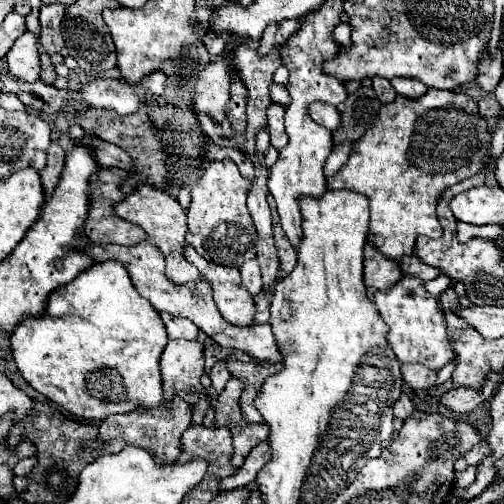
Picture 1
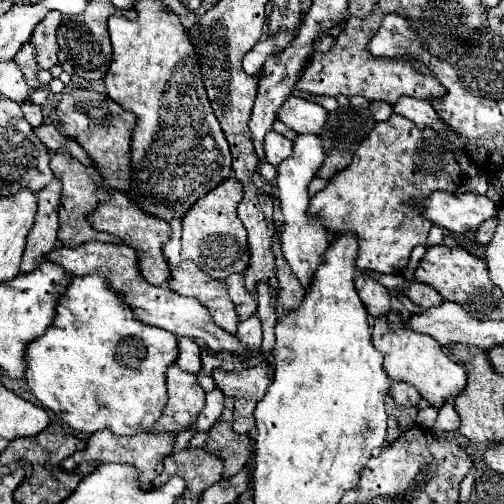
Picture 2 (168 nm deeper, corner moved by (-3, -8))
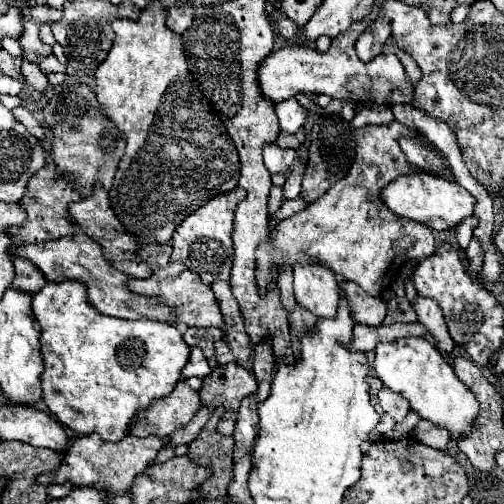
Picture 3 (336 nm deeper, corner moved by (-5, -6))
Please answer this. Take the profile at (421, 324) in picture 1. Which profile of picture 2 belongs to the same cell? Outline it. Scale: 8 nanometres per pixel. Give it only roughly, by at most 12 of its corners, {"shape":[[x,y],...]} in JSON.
{"shape":[[373,322],[373,344],[395,382],[433,406],[465,388],[459,362],[433,336]]}

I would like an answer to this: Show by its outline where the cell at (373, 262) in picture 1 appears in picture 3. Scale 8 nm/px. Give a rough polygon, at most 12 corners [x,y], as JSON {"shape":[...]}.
{"shape":[[355,282],[341,284],[357,324],[379,326],[387,314],[381,298]]}

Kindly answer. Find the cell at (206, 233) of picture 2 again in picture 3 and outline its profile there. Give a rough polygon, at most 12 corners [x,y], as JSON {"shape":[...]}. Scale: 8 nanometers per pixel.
{"shape":[[243,188],[187,216],[171,260],[203,284],[229,280],[233,216]]}

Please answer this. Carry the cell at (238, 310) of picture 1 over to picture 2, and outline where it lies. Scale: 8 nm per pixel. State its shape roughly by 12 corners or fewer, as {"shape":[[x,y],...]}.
{"shape":[[181,220],[171,222],[163,254],[169,288],[205,304],[217,326],[237,332],[239,320],[225,292],[191,260],[181,258]]}

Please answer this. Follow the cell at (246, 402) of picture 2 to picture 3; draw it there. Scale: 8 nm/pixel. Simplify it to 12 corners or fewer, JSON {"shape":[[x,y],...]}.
{"shape":[[237,362],[213,368],[199,398],[225,408],[217,432],[231,436],[241,400],[257,392],[253,372]]}

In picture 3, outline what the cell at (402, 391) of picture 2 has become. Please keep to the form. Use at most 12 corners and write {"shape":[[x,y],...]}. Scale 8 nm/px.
{"shape":[[381,388],[379,406],[395,422],[401,422],[409,412],[405,398]]}

